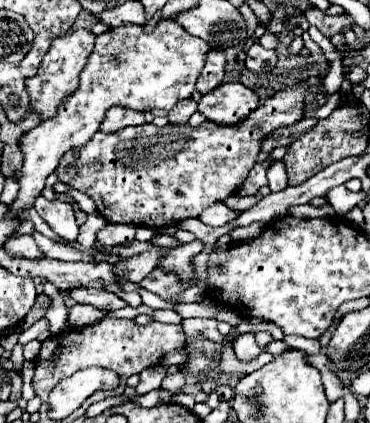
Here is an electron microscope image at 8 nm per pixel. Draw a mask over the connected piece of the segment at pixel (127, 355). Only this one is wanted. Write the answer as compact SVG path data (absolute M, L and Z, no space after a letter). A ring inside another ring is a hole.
M103 319L101 323L85 327L81 331L61 333L57 337L43 341L41 353L35 361L33 387L35 393L41 397L41 401L47 403L49 393L61 379L67 379L79 369L99 365L113 369L121 377L119 393L123 393L127 377L141 373L151 365L157 365L163 359L163 355L183 349L183 345L185 345L185 333L181 325L163 325L157 321L149 325L137 325L133 319Z

